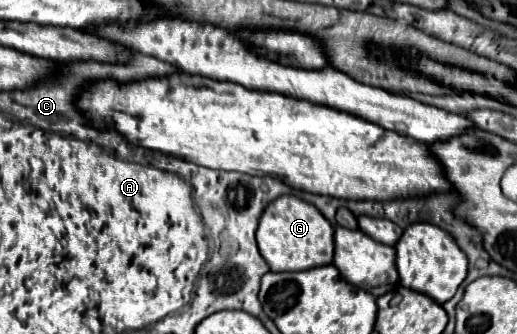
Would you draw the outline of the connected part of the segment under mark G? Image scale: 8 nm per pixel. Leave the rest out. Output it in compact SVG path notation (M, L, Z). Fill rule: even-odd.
M280 196L264 208L256 230L256 242L260 254L264 256L272 272L300 272L332 264L334 254L332 224L312 204L296 196Z

